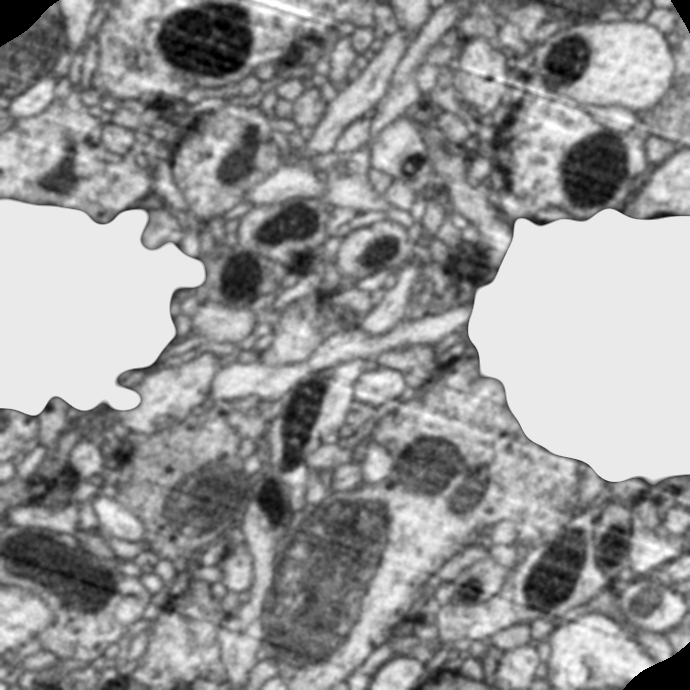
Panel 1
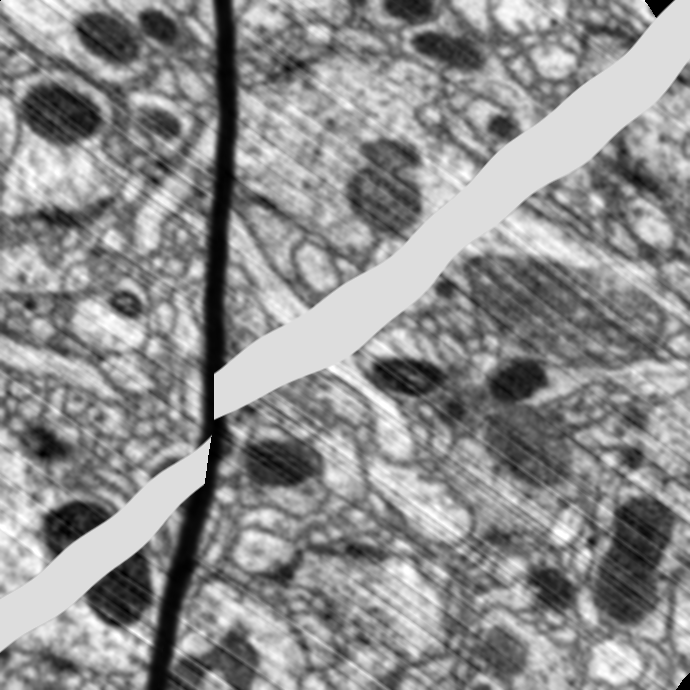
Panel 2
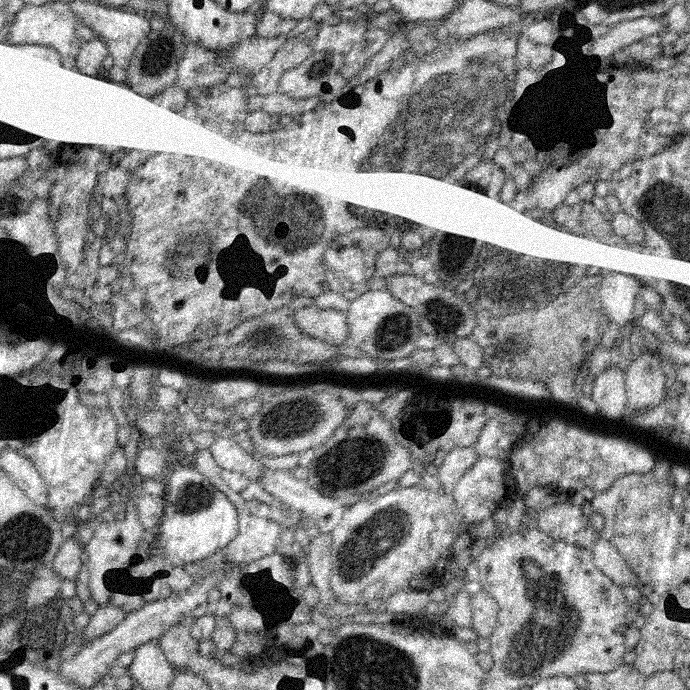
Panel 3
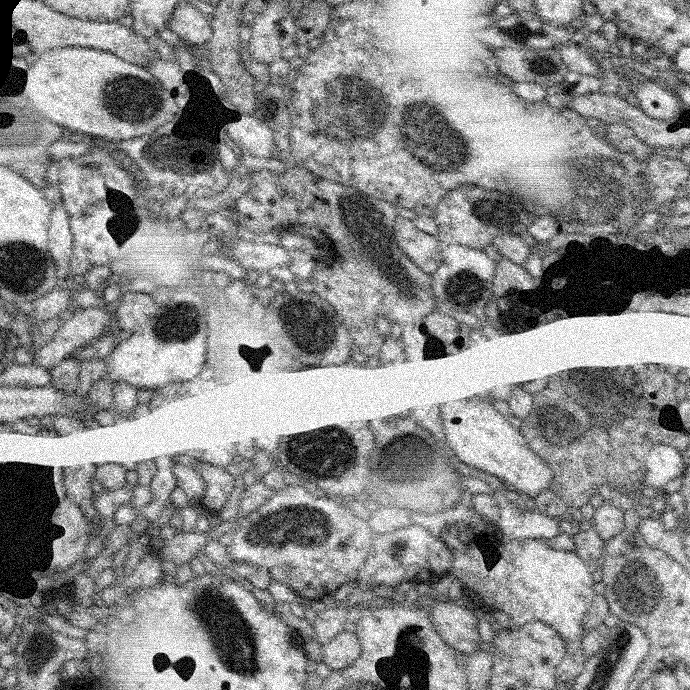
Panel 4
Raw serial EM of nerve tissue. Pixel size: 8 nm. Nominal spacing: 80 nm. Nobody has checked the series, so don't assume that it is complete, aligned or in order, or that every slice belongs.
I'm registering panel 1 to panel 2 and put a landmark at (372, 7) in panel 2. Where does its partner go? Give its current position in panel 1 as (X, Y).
(627, 510)

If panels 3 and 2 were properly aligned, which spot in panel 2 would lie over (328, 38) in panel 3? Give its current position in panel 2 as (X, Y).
(530, 114)

